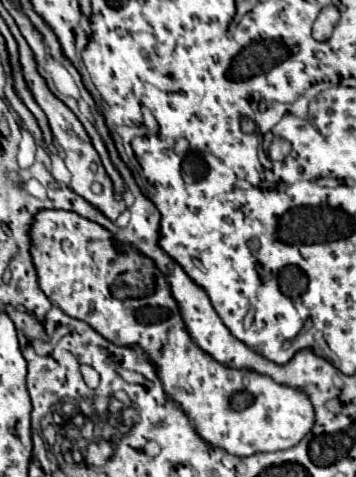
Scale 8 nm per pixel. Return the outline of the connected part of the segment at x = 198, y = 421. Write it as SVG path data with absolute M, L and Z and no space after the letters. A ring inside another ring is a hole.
M42 210L36 214L36 220L30 228L32 238L32 258L38 272L38 282L42 292L48 296L48 300L58 306L64 314L74 316L78 320L88 322L94 330L98 330L106 340L118 344L118 346L138 346L142 348L150 360L158 366L160 380L164 384L164 390L172 400L176 400L196 426L196 432L214 448L224 448L230 454L236 456L250 456L256 452L276 452L296 446L314 426L314 406L310 402L310 396L304 390L298 390L294 386L278 384L270 376L260 374L256 370L238 370L228 368L204 350L196 346L196 342L190 338L190 332L186 330L186 324L180 316L180 306L170 298L170 284L166 282L166 276L160 276L154 262L146 258L144 254L138 254L136 250L124 250L120 252L114 244L114 236L102 228L100 224L82 218L76 212L66 210ZM126 270L148 270L158 276L158 288L148 298L126 298L118 300L110 294L110 286L114 278Z

